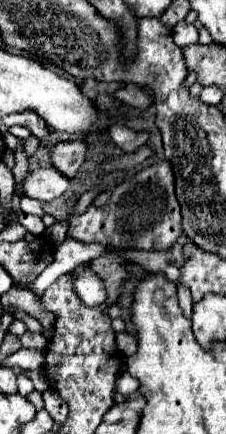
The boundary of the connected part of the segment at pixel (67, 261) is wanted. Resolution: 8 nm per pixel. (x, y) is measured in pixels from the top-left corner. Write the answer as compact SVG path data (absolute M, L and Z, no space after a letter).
M67 237L53 253L53 263L37 277L35 281L35 295L41 297L41 293L51 285L55 283L61 275L77 269L79 265L91 261L91 259L97 259L101 257L105 251L109 251L111 247L103 245L103 243L81 243L77 239L71 239Z

